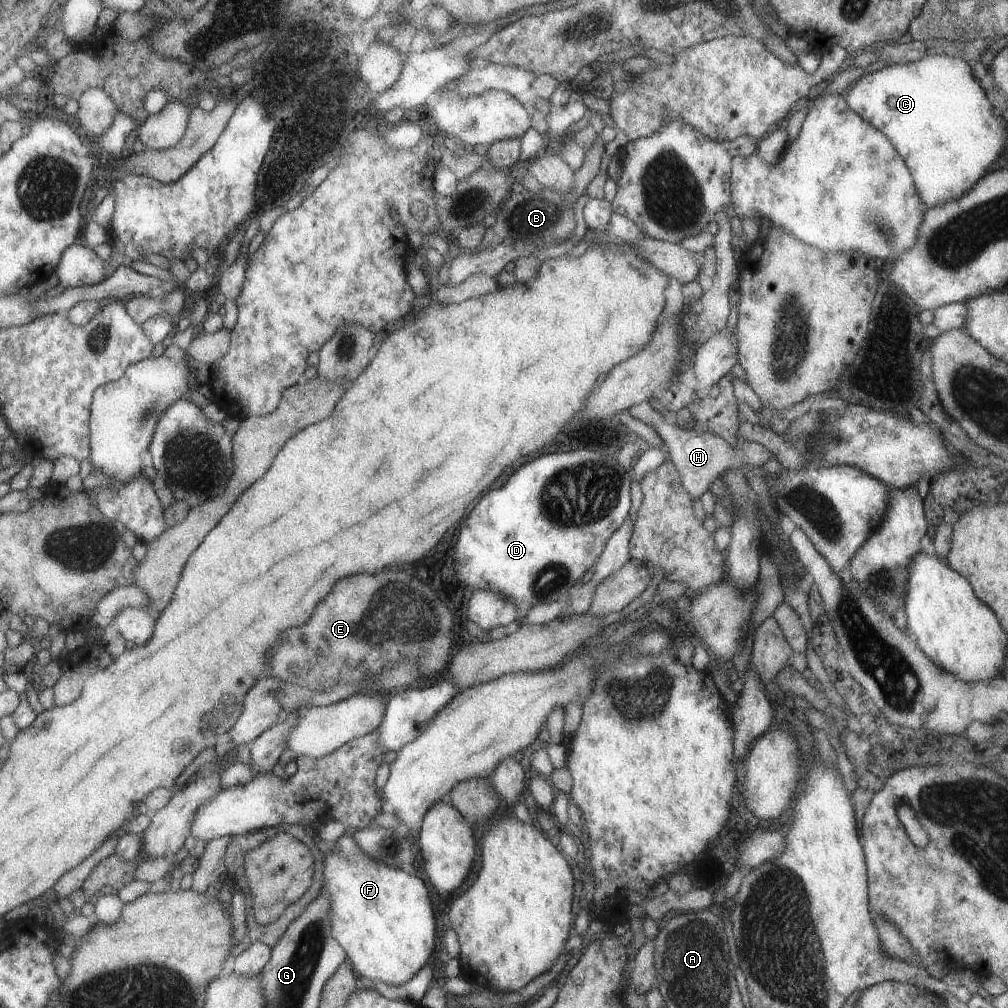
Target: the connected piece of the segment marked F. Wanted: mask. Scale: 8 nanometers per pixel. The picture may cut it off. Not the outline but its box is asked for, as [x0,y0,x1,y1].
[318,834,436,985]

